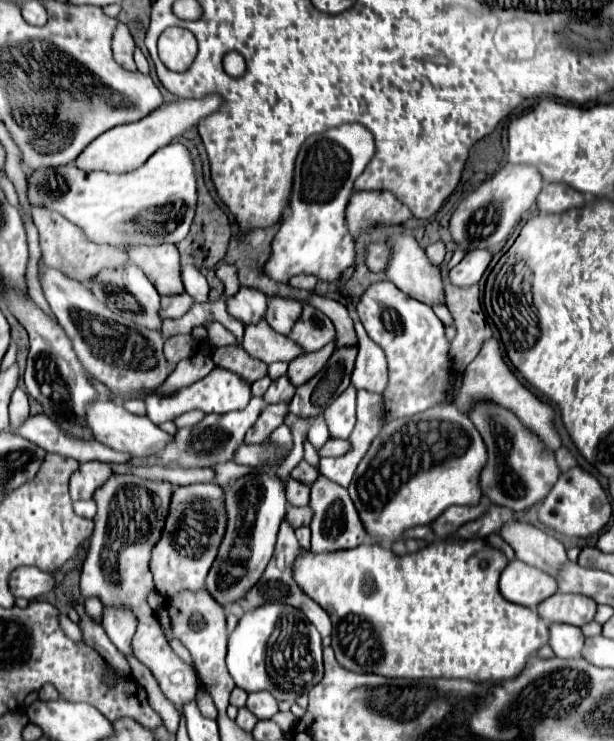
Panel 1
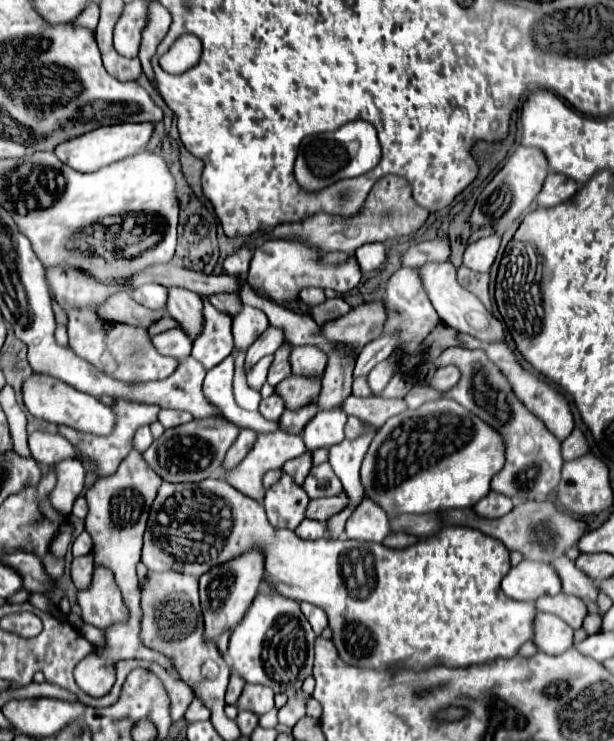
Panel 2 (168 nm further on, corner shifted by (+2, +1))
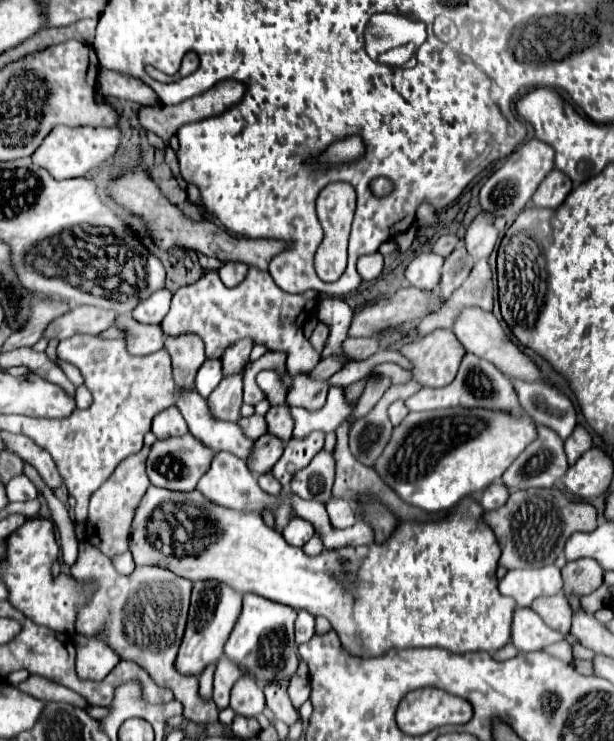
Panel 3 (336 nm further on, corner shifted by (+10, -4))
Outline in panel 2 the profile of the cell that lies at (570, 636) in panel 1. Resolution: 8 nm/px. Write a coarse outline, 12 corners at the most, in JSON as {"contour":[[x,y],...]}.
{"contour":[[548,612],[534,616],[534,644],[546,654],[572,646],[574,630]]}

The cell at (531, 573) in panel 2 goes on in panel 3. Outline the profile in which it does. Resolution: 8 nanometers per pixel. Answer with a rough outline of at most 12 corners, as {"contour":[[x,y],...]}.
{"contour":[[512,569],[500,579],[502,595],[520,607],[562,593],[560,569]]}

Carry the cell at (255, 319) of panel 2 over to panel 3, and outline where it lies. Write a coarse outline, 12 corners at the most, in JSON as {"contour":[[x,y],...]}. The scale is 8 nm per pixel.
{"contour":[[238,339],[222,355],[224,375],[244,371],[252,339]]}

